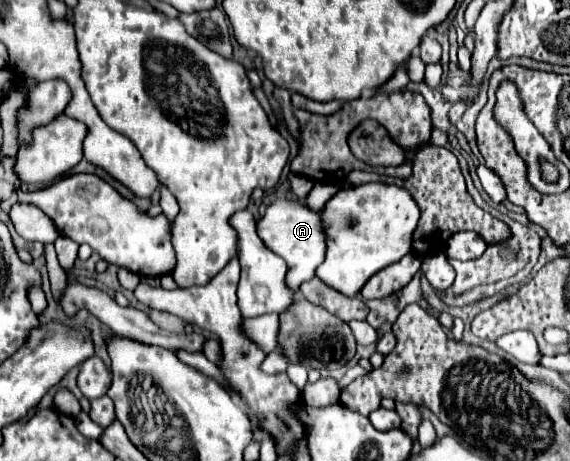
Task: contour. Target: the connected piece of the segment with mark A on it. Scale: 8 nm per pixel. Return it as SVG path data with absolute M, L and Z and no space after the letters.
M277 199L277 201L273 201L267 207L267 211L265 211L263 219L261 219L259 235L261 235L263 243L267 243L267 247L271 251L275 251L279 257L283 257L287 261L287 265L289 265L287 285L293 291L297 291L301 283L311 281L315 277L315 269L325 259L327 245L325 245L323 213L309 209L301 201L289 201L289 199Z

